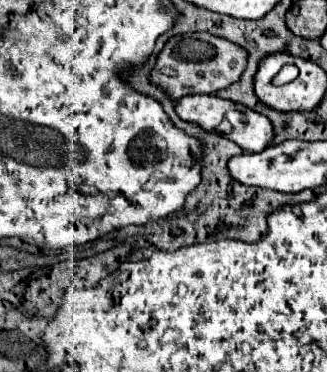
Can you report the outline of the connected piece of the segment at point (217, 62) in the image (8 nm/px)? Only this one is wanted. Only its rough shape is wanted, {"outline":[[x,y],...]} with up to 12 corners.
{"outline":[[212,33],[164,45],[150,79],[176,101],[240,81],[248,51]]}

